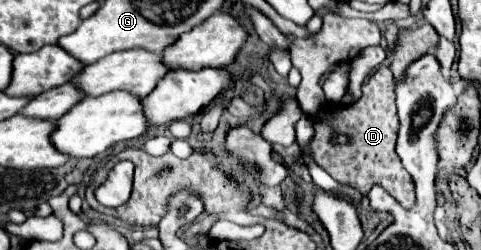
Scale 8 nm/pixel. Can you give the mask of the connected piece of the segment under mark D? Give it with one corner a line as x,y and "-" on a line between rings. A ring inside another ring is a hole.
381,66
373,76
367,78
367,82
363,84
363,94
355,104
351,104
349,108
343,108
339,104
327,104
325,108
319,110
319,114
315,114
315,138
311,142
311,152
313,152
315,162
323,170
327,170
327,174
331,174
339,184
351,186
351,188
359,190
361,194
367,194
373,184
379,184
393,198
397,198
403,204
403,208
411,208
415,204
415,188
413,188
411,176
407,176
407,170
401,166
401,160
395,152
397,130
399,130
399,116
397,116
395,96
393,96
393,76
387,66
-
333,132
339,132
339,134
343,132
345,136
349,136
349,142
343,146
335,144
331,140

